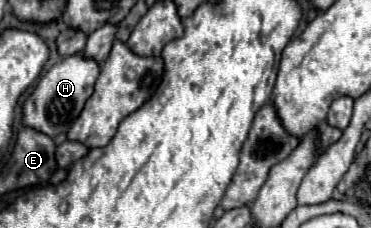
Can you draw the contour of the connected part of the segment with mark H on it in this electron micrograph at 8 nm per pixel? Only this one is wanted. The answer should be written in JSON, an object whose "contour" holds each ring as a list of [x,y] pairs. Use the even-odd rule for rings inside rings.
{"contour":[[[81,54],[59,60],[35,86],[35,90],[23,102],[23,124],[47,134],[51,138],[67,132],[81,114],[87,98],[93,94],[93,84],[99,74],[99,64],[85,60]]]}

